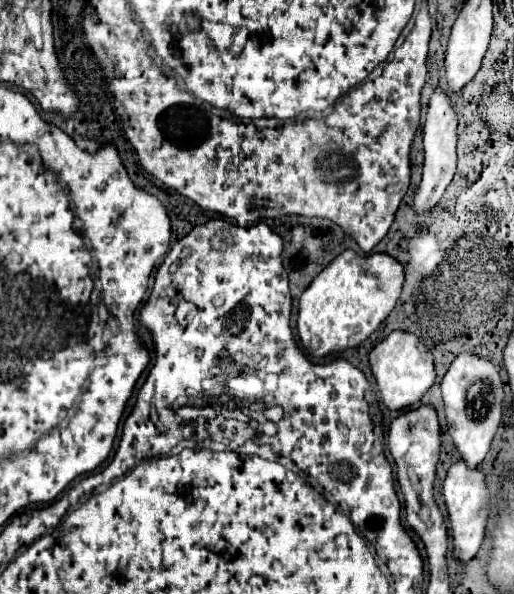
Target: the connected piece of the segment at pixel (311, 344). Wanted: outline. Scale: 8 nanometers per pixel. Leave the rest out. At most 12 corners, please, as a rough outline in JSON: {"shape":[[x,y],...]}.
{"shape":[[342,252],[304,290],[314,358],[358,346],[392,312],[404,268]]}

